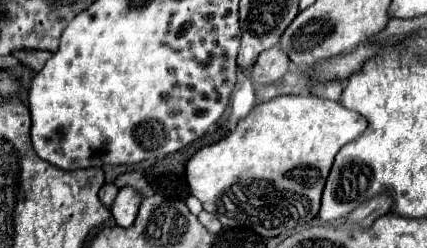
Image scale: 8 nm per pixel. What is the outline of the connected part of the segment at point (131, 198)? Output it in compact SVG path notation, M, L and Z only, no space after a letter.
M131 186L121 188L113 202L113 208L111 208L115 222L123 228L129 228L129 224L133 224L133 220L137 216L141 200L143 200L143 196L135 188L131 188Z

